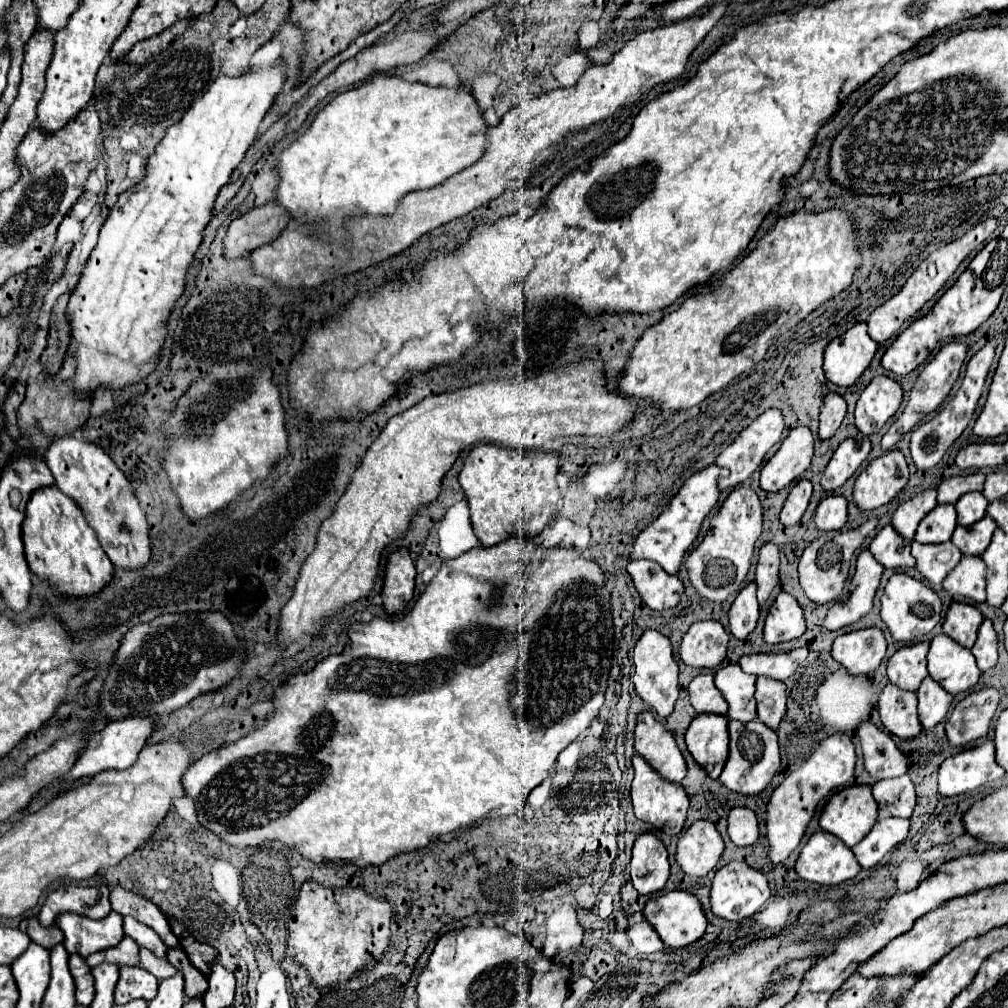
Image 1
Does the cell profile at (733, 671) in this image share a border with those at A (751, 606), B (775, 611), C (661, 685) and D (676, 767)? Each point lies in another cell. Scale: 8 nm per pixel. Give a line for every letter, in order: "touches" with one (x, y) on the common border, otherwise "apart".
A: apart
B: apart
C: apart
D: apart

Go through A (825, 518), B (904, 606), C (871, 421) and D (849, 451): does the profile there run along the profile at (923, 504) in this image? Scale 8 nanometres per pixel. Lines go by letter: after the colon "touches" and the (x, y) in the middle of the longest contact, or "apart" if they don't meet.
A: apart
B: apart
C: apart
D: apart

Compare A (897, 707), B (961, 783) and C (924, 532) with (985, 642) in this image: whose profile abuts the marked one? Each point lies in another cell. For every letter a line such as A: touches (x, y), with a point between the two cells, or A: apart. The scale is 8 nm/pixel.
A: apart
B: apart
C: apart

